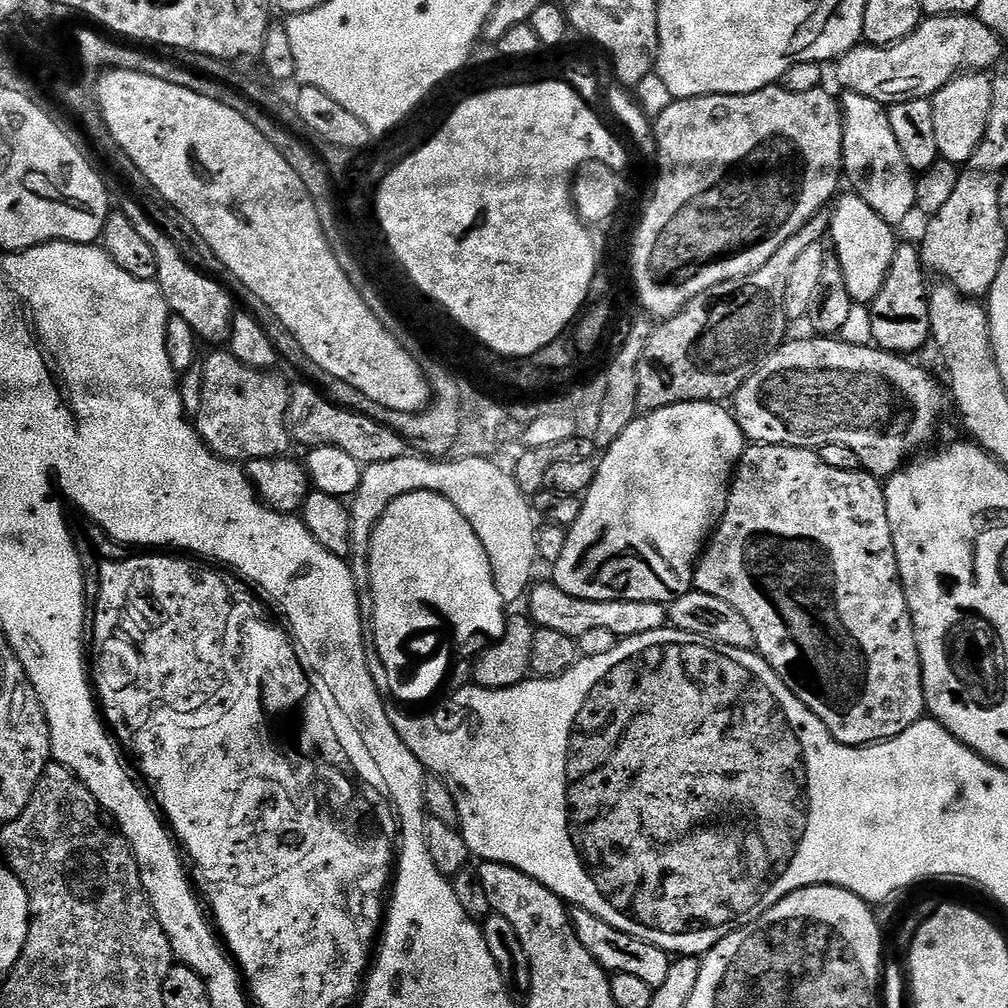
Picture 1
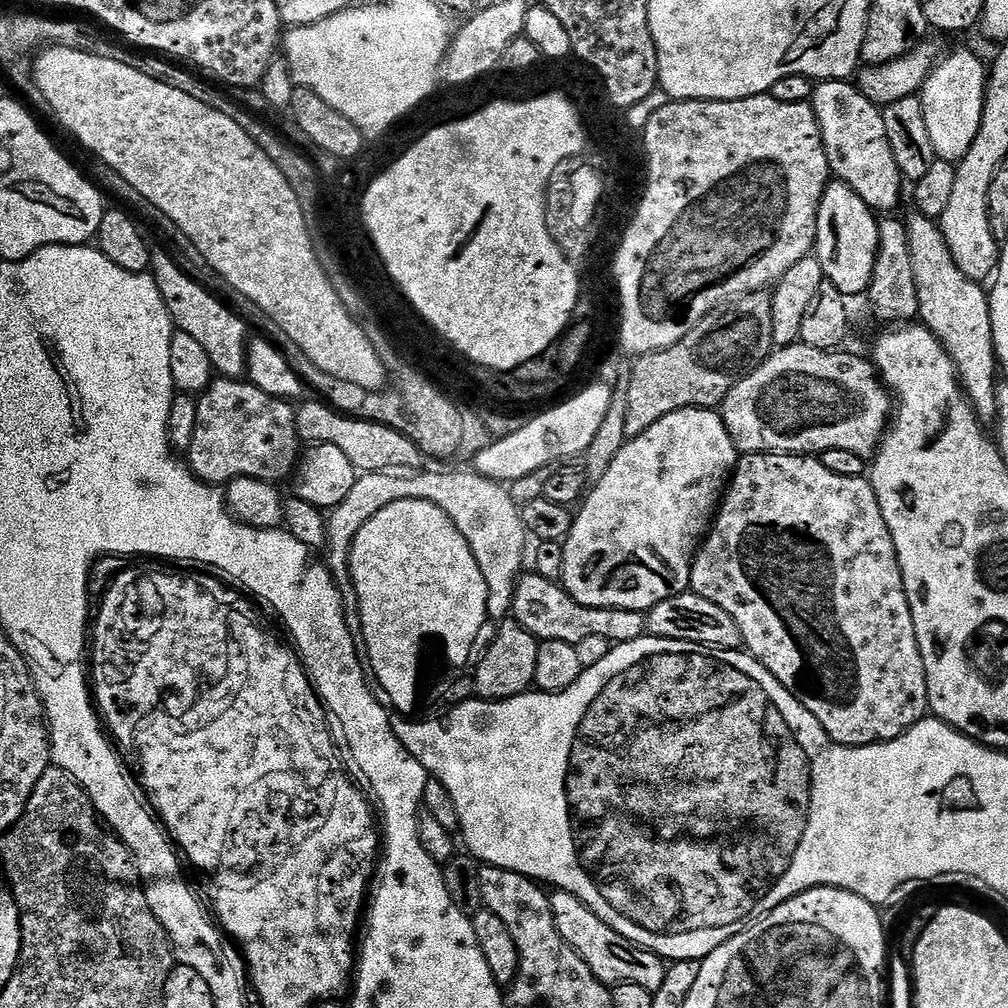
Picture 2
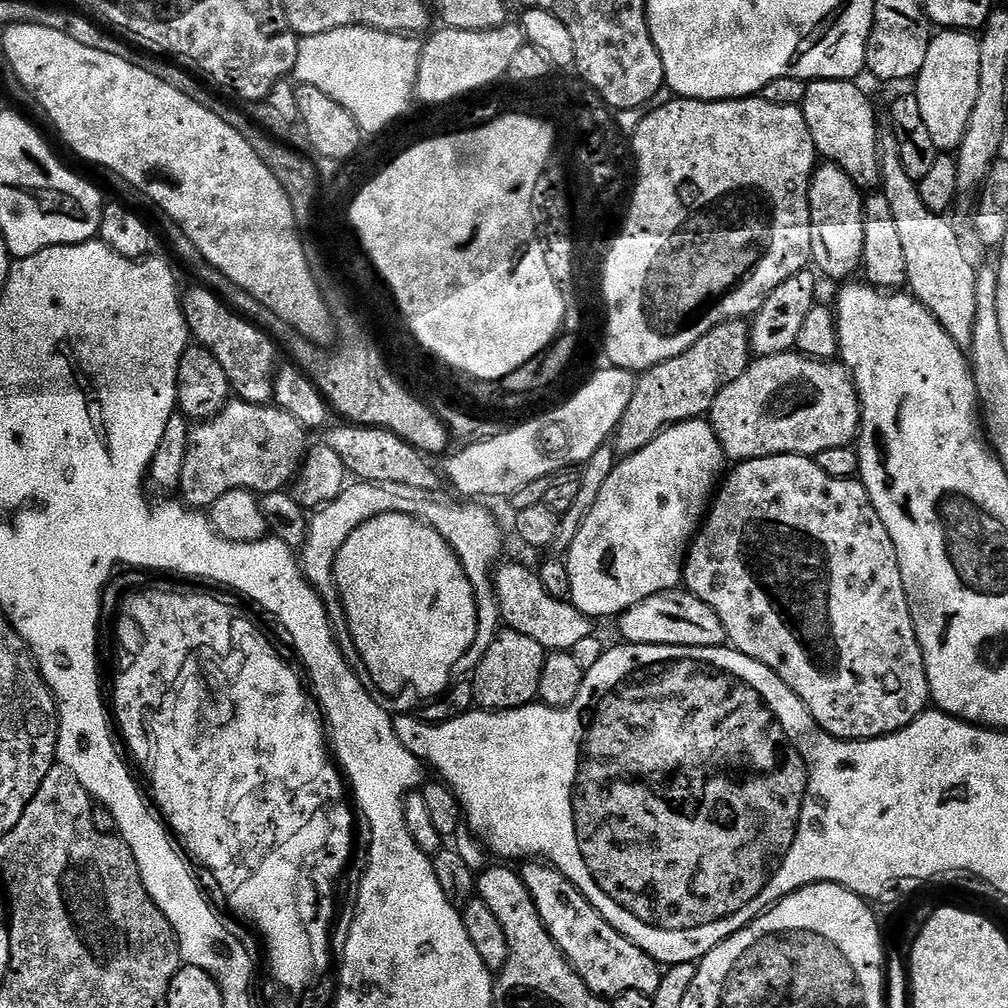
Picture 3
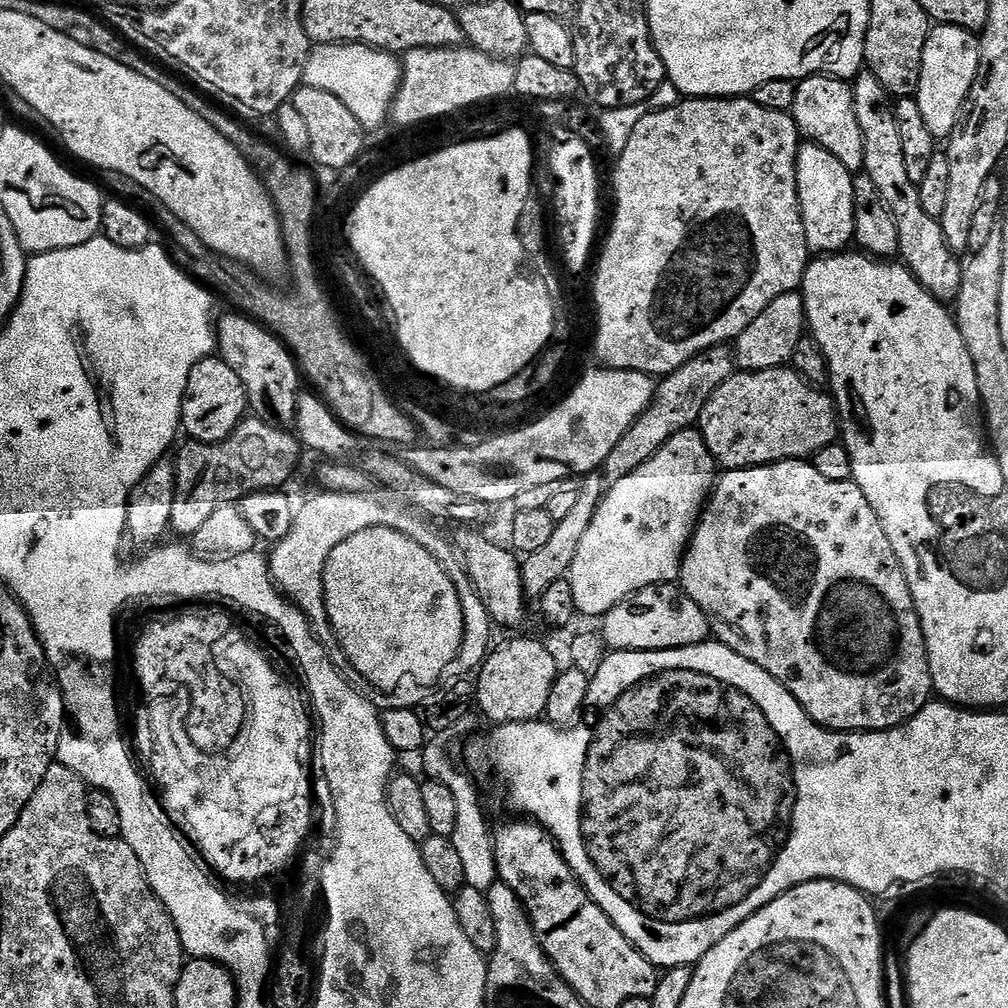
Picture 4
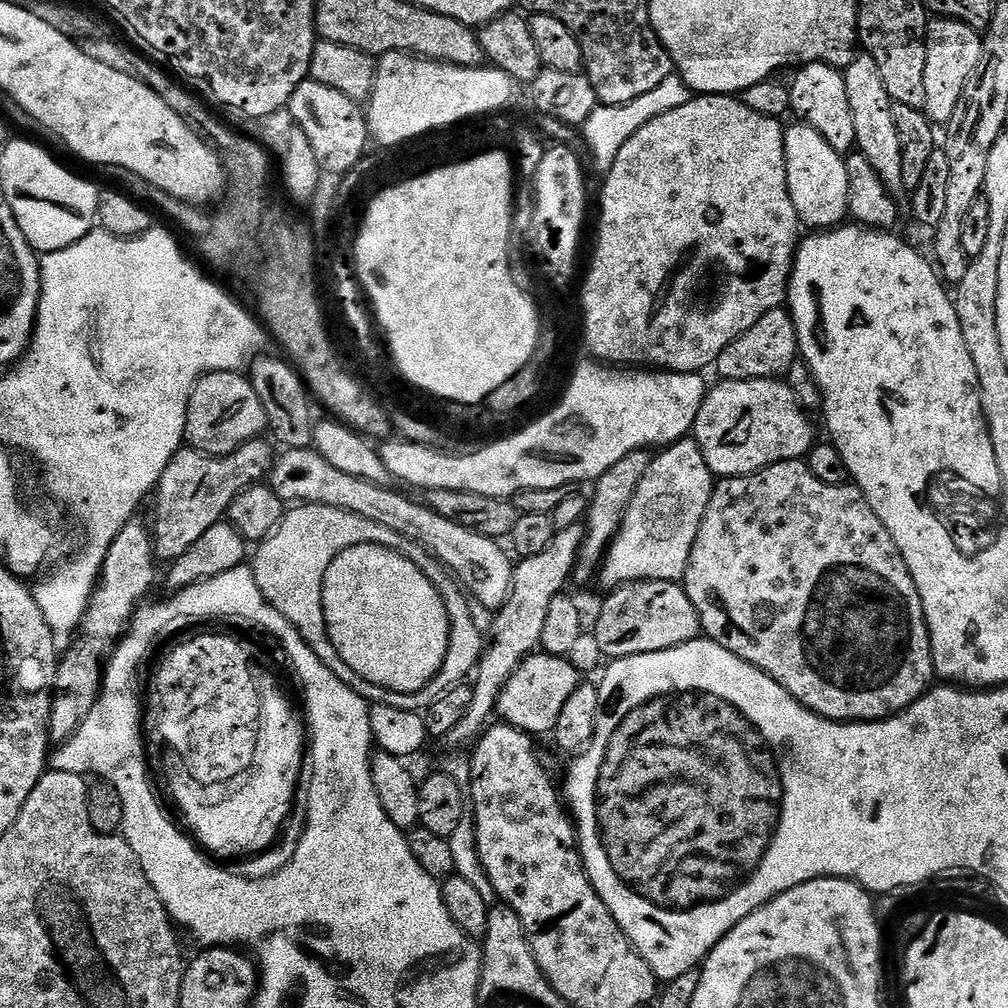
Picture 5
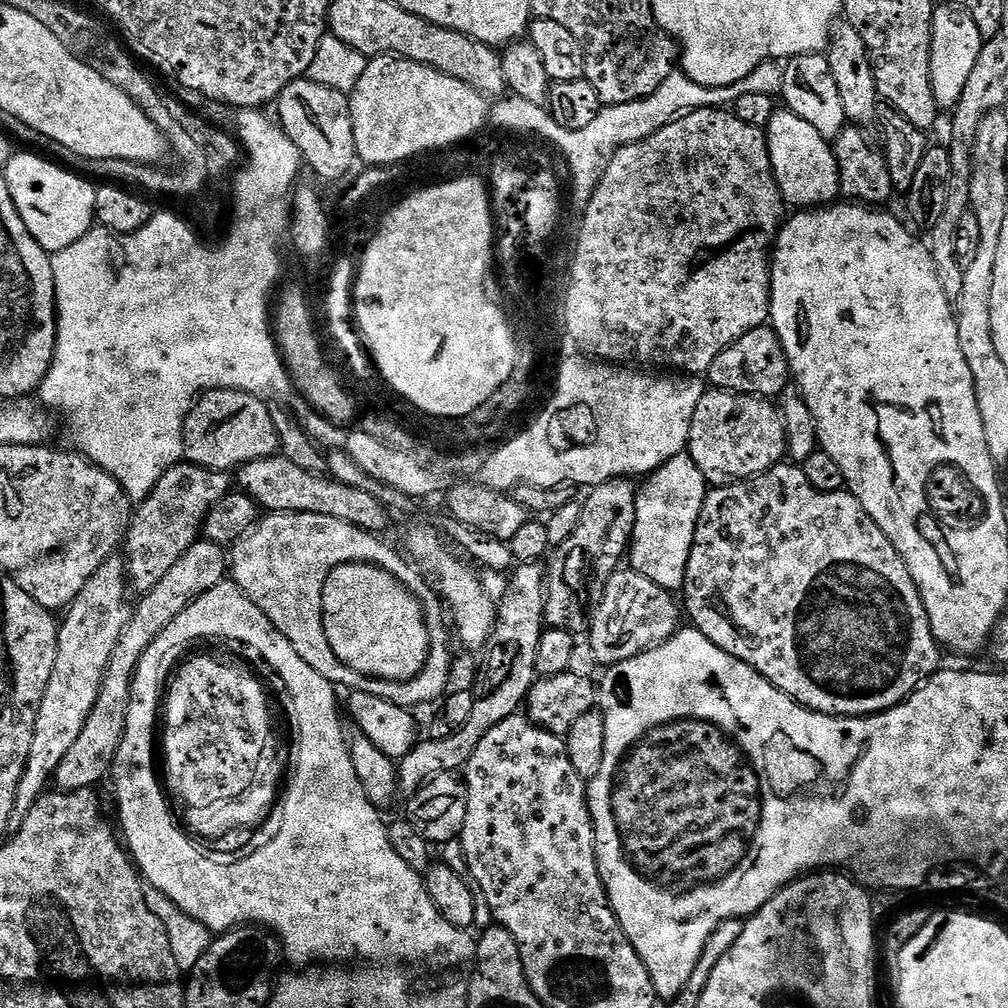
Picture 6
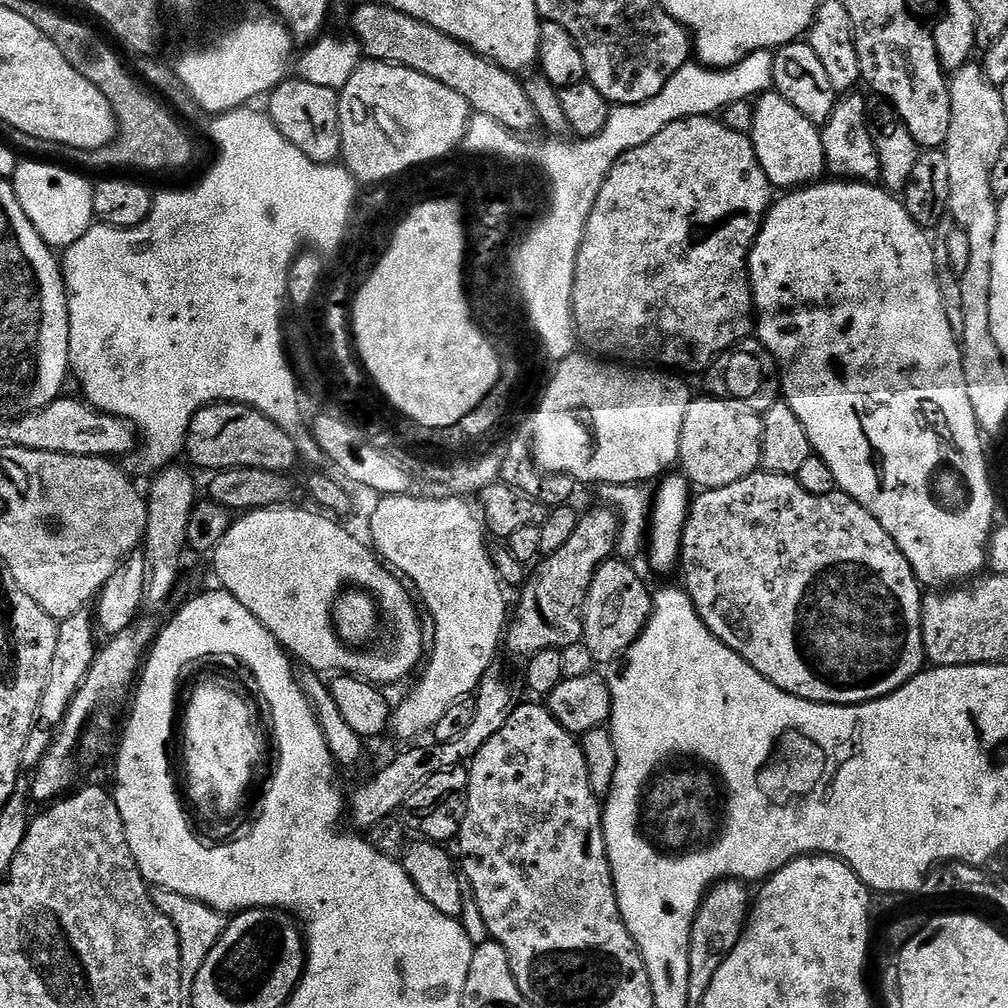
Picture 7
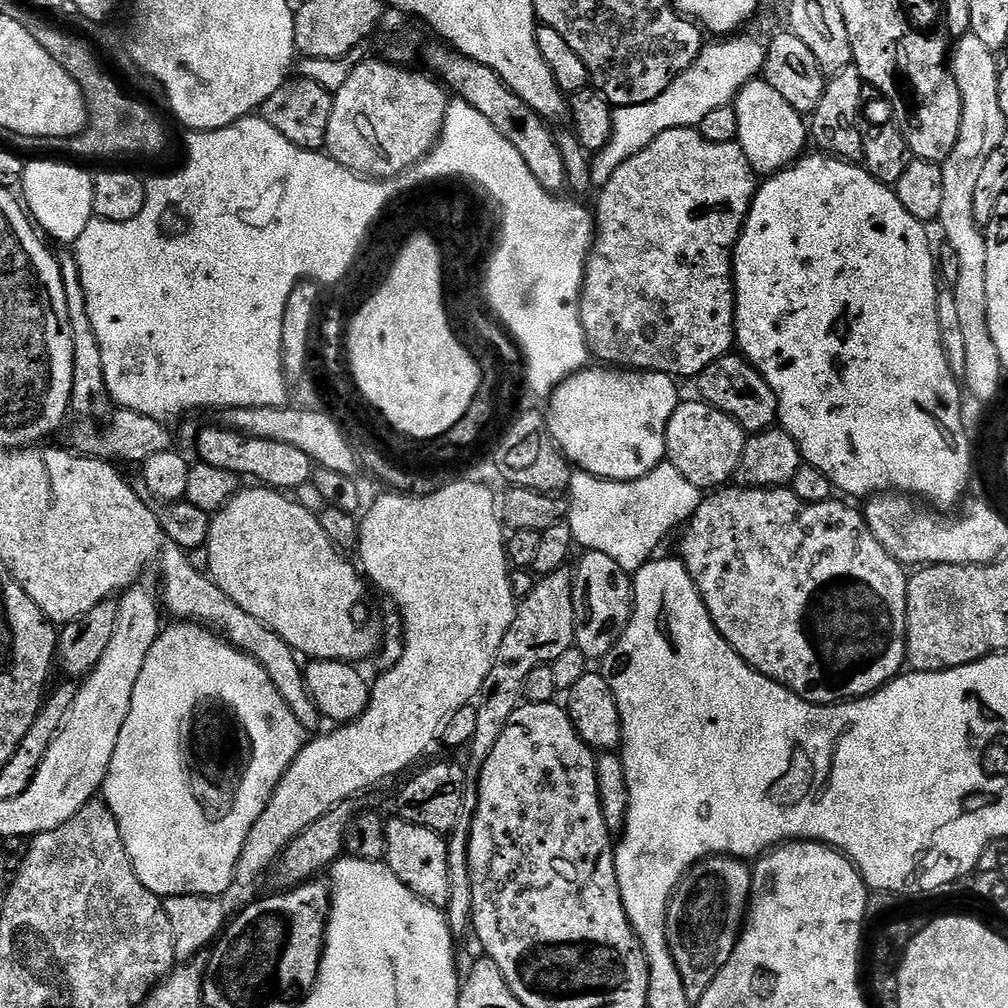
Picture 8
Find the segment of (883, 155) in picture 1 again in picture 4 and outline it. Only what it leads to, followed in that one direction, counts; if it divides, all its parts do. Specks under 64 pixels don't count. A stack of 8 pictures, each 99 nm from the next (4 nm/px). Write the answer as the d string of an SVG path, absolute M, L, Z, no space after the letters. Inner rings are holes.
M823 74L799 81L790 115L796 120L805 141L822 146L822 150L830 150L848 172L863 173L866 146L862 142L862 126L858 126L858 118L854 115L854 94L849 81Z

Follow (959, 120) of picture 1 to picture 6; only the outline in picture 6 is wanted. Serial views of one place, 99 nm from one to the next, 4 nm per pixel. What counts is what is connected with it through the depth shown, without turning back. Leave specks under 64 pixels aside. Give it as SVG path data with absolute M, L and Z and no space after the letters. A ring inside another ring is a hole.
M937 3L932 9L932 37L930 38L930 82L934 86L934 98L941 110L955 109L962 98L962 90L966 90L966 81L970 79L970 74L974 71L974 66L978 62L978 54L982 54L984 45L984 35L978 30L978 22L965 8L961 8L959 3L952 4Z

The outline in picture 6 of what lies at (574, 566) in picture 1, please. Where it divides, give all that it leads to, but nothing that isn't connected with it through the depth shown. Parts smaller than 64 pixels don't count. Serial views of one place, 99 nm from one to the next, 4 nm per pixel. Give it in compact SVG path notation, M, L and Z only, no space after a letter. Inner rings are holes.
M681 454L670 458L643 481L636 494L636 517L630 545L631 571L650 578L650 582L658 582L658 586L667 592L679 593L686 582L686 562L690 562L690 550L694 542L694 534L698 526L698 518L702 514L702 506L710 491L710 485L702 470L694 466L694 458Z

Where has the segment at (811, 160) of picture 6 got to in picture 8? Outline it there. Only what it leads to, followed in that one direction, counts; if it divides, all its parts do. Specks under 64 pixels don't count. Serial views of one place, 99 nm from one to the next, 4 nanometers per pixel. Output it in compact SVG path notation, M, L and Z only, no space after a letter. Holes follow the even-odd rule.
M763 78L749 81L736 95L734 107L738 114L738 134L735 143L740 145L742 154L750 162L757 177L767 178L781 172L782 169L795 164L805 155L810 144L810 128L805 117L774 86L770 86Z

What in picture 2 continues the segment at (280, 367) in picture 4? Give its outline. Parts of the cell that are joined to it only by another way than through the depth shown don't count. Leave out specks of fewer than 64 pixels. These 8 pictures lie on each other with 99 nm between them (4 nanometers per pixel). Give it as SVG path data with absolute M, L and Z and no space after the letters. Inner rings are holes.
M153 251L150 274L155 278L158 290L166 302L166 310L172 315L177 329L191 334L206 349L213 369L224 378L240 378L248 371L249 325L243 317L222 299L219 300L203 283L193 279L181 268L171 251Z

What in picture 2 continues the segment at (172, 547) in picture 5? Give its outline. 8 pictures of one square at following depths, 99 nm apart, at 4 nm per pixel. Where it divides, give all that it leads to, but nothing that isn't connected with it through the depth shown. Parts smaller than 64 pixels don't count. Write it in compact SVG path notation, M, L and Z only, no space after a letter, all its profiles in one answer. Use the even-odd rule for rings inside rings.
M244 378L213 379L199 397L198 426L194 426L194 442L187 450L186 463L205 484L224 486L243 476L281 482L295 473L301 455L302 441L296 432L296 408L289 401L274 398L266 394L266 390L258 390L258 386Z

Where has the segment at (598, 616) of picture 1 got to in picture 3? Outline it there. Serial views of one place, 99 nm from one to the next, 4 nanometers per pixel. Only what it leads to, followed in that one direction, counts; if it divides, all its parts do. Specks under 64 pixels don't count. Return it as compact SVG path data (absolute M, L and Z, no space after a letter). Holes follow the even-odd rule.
M503 564L494 572L496 597L501 621L511 631L534 638L534 642L548 652L571 652L578 642L582 642L582 638L593 635L593 617L582 614L568 600L559 600L550 595L546 586L542 586L539 571L532 569L531 572L524 564Z

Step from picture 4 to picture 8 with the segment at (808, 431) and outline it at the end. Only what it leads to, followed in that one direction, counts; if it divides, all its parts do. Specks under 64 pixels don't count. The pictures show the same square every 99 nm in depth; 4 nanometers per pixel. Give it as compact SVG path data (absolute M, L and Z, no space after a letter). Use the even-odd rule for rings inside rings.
M699 398L685 399L676 407L668 423L666 460L686 482L694 482L701 490L716 490L739 473L745 443L744 427L737 420Z

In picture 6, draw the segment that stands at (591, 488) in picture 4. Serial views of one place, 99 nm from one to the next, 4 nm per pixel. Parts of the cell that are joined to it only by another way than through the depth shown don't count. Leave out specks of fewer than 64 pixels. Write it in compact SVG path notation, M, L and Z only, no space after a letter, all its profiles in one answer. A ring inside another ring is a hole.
M533 562L520 564L511 576L508 589L500 598L498 596L495 624L482 649L484 661L481 662L480 673L476 676L474 714L470 714L470 722L466 722L466 726L462 726L454 734L441 740L425 739L425 744L424 741L417 742L410 754L398 761L398 792L401 797L414 795L427 780L442 772L459 773L474 754L474 750L478 750L478 742L482 742L482 738L486 738L486 734L490 734L490 730L494 730L498 722L506 722L507 717L519 711L518 706L523 705L529 690L535 684L538 642L545 627L546 572L539 563Z

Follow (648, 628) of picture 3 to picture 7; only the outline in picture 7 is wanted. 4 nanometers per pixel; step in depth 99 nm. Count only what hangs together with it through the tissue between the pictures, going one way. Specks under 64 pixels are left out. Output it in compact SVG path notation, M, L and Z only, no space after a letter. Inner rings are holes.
M620 558L607 560L594 574L584 607L583 644L588 647L597 665L608 666L624 655L635 640L644 633L652 617L653 593L648 592L644 580Z

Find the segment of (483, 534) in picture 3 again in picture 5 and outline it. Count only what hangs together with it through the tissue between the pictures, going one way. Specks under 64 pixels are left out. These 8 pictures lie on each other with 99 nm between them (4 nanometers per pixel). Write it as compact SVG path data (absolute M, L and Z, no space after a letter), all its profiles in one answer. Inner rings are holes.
M300 504L293 508L296 508L293 512L292 509L285 511L284 520L271 536L259 541L256 561L251 561L250 567L258 582L258 590L262 590L266 602L274 606L274 610L278 610L278 614L282 614L282 618L286 618L286 622L290 622L294 630L298 630L298 634L302 634L310 650L314 650L314 654L318 654L318 658L322 658L322 662L330 666L330 670L334 670L334 674L338 674L342 682L359 686L362 677L354 674L354 670L350 670L350 666L342 662L338 650L334 650L334 642L330 642L322 610L322 582L326 578L326 570L330 570L330 562L334 562L334 558L338 558L342 550L363 544L386 546L403 556L410 553L412 561L428 575L430 582L438 590L450 622L450 642L442 670L421 691L420 696L414 695L411 699L399 697L392 703L400 709L423 711L449 689L463 683L476 670L486 647L485 637L482 638L482 632L472 614L473 605L467 591L435 556L426 554L419 546L414 547L411 540L398 534L398 530L390 530L390 526L382 526L382 522L370 522L370 518L362 518L362 514L321 504Z

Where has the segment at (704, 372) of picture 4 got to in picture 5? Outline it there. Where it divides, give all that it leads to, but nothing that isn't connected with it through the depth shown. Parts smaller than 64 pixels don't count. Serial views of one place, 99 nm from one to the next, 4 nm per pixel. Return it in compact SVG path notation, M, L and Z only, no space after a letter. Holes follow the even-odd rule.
M647 451L631 452L626 454L620 462L614 462L614 466L610 466L610 470L606 470L606 474L602 474L600 479L595 481L593 488L596 489L590 492L588 501L584 541L576 559L575 583L588 584L591 580L595 581L597 579L600 565L604 563L604 556L608 553L612 540L622 526L626 510L646 474L649 463L650 456Z

